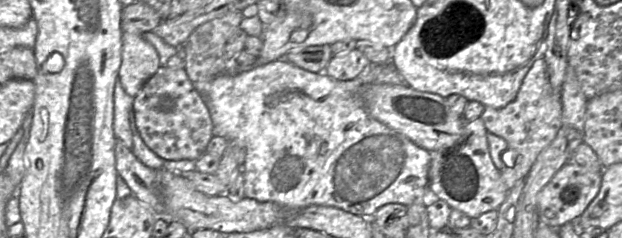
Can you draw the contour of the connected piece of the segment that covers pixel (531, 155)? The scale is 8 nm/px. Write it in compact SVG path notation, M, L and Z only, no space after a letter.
M544 57L537 59L526 74L516 98L503 108L486 107L481 116L488 132L506 140L508 148L503 154L504 168L500 171L502 180L510 191L529 174L540 152L557 136L562 126L561 91L554 90L548 78L548 67Z

